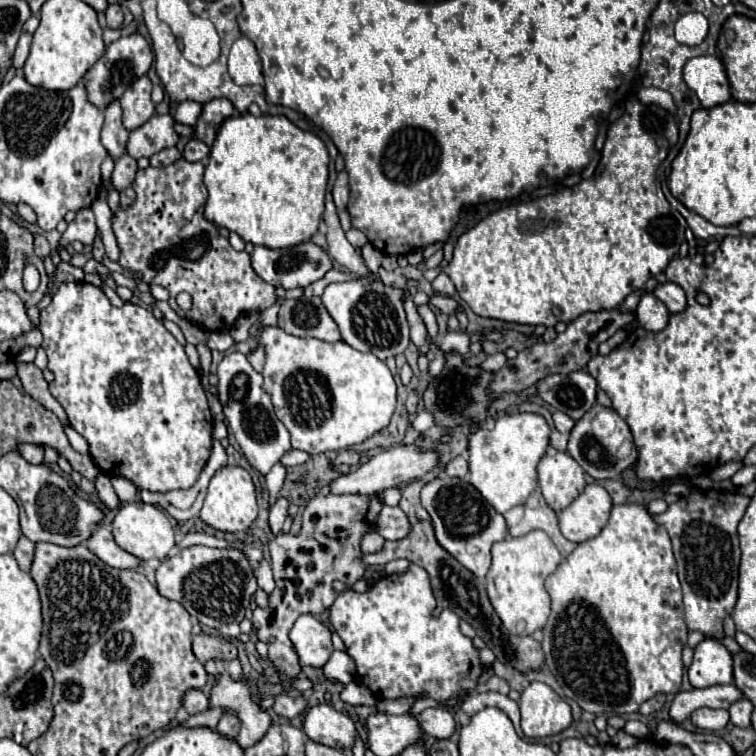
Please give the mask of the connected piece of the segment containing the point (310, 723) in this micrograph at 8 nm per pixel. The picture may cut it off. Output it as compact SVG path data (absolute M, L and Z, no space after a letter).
M330 704L312 706L306 712L304 732L310 740L338 750L352 748L358 738L356 722L348 714L334 710Z

